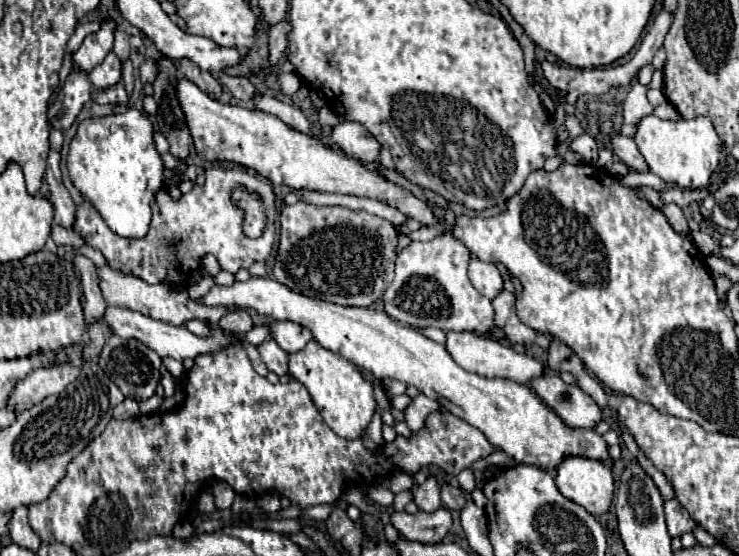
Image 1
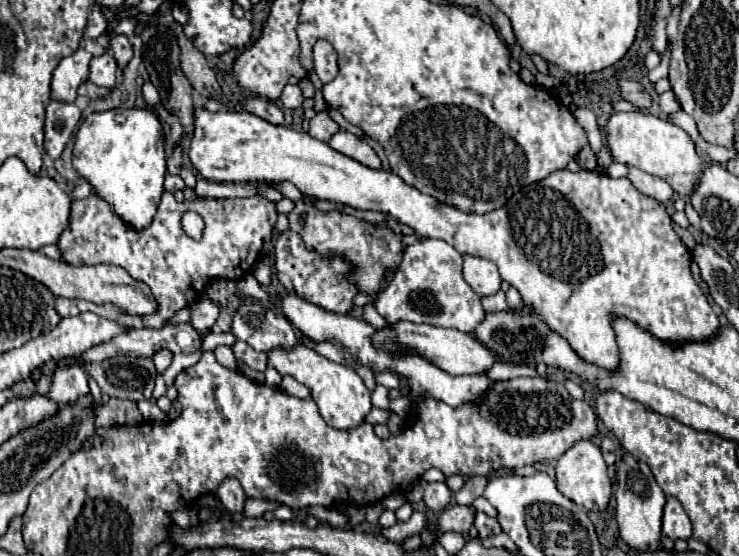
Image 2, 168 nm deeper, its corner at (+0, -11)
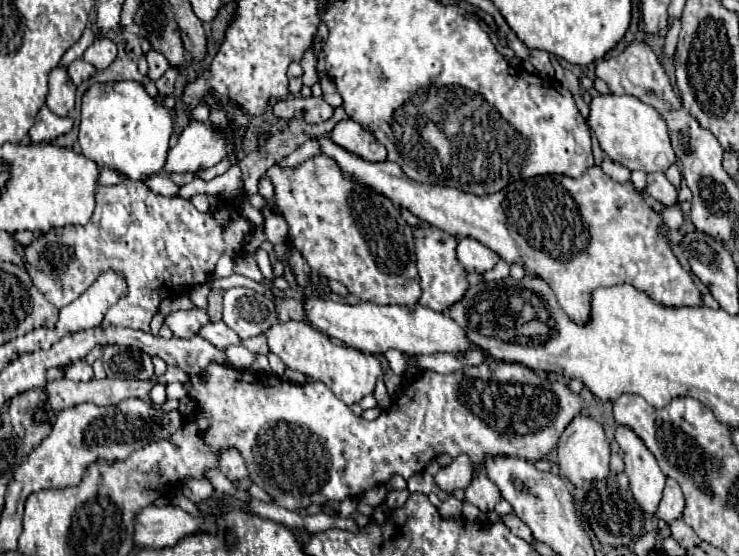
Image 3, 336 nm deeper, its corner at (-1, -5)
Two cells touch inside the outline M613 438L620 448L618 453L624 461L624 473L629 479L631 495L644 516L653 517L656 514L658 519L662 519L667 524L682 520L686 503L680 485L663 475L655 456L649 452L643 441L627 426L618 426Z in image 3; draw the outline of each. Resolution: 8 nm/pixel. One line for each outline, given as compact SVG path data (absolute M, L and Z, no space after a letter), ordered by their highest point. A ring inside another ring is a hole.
M618 426L613 438L620 448L618 453L624 461L624 473L629 479L628 485L632 497L644 516L653 517L661 498L663 498L663 490L666 485L665 475L661 472L655 456L649 452L647 446L643 444L643 441L637 437L632 429L628 429L627 426Z
M666 478L663 498L661 498L656 509L658 519L662 519L667 524L671 524L672 521L682 520L685 505L685 497L681 492L680 485L675 480Z

